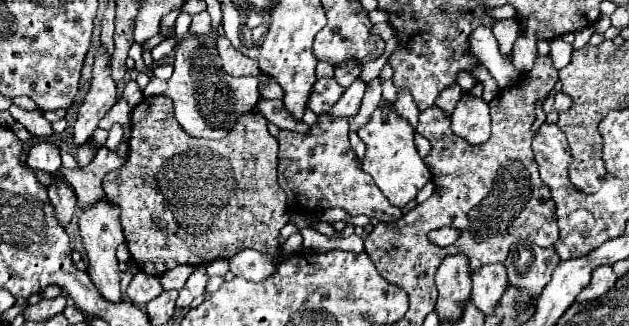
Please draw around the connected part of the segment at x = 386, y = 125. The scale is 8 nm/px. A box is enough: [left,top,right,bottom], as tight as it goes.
[358,107,432,207]

